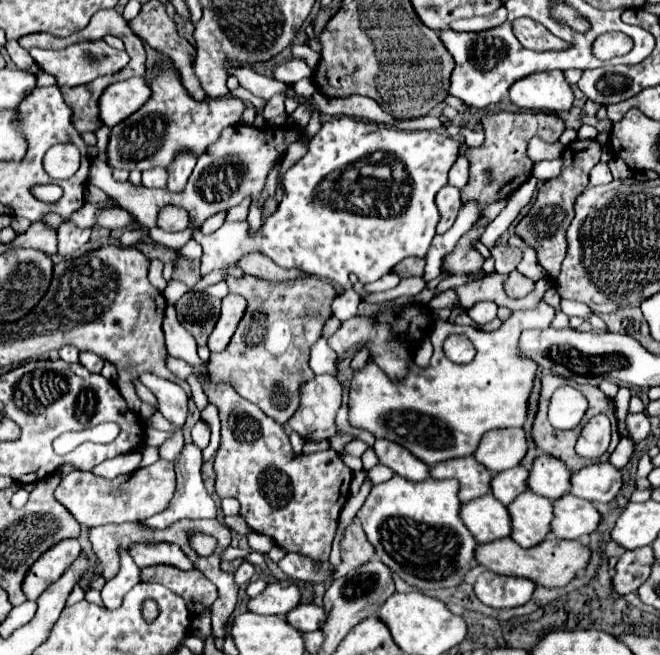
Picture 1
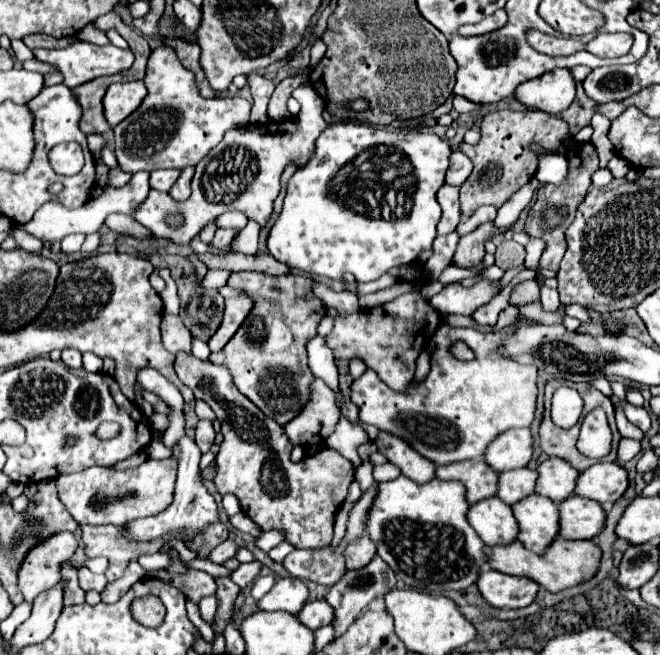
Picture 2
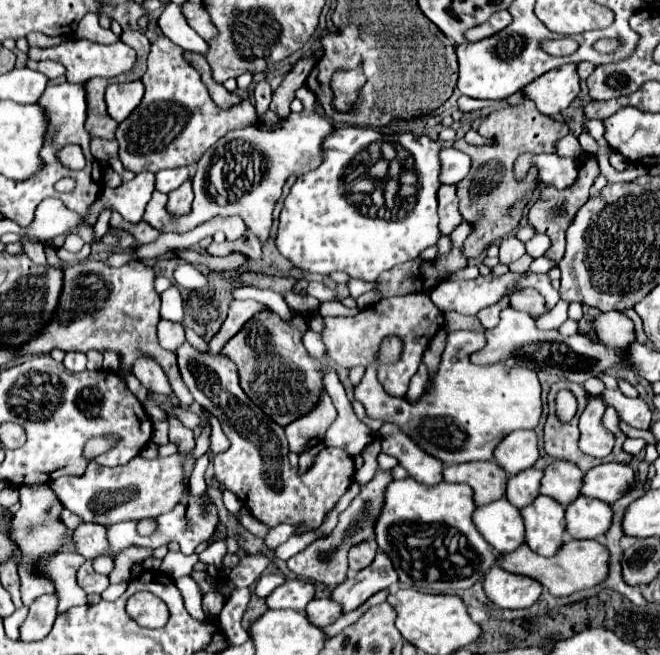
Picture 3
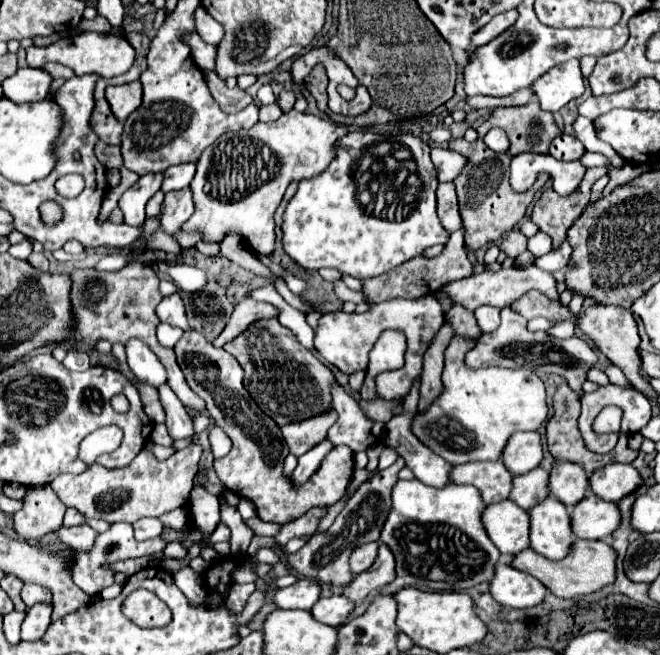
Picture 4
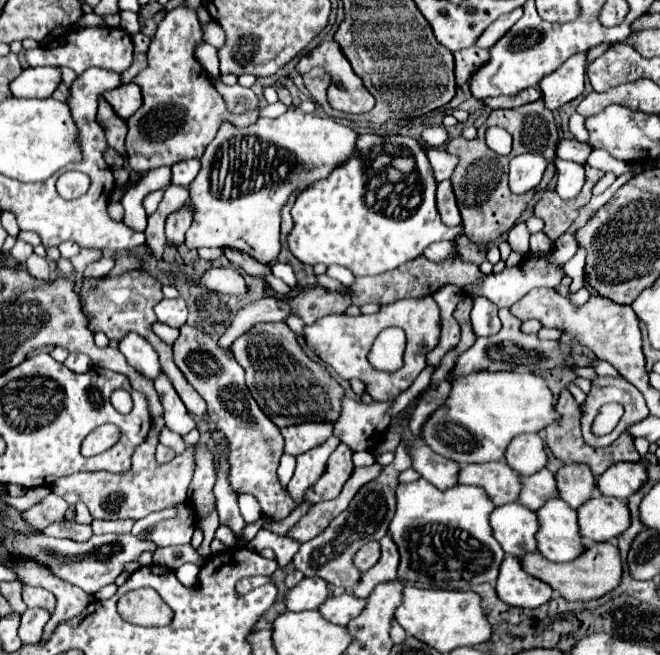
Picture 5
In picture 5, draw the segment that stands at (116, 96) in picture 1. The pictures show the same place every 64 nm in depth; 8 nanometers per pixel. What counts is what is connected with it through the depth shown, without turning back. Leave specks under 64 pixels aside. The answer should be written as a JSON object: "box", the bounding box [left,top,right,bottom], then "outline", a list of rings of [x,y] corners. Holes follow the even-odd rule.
{"box":[104,82,142,120],"outline":[[[130,82],[130,84],[122,84],[114,90],[108,90],[104,92],[104,98],[108,100],[108,104],[114,108],[114,112],[126,120],[130,118],[140,106],[142,106],[142,94],[140,94],[140,88]]]}

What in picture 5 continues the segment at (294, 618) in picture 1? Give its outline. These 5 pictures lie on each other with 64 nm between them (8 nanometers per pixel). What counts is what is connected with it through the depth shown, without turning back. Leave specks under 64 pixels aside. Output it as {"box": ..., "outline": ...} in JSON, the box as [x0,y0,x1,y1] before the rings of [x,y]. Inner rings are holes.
{"box":[318,594,364,626],"outline":[[[340,594],[340,596],[330,596],[320,608],[318,612],[322,614],[324,620],[338,624],[338,626],[346,626],[350,618],[358,616],[364,608],[364,600],[354,598],[352,594]]]}

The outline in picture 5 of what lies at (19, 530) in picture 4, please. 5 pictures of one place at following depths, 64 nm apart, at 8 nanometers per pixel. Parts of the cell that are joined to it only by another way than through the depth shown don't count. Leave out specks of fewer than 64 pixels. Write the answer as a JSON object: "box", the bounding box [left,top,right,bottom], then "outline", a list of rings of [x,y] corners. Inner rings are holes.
{"box":[22,492,68,532],"outline":[[[50,492],[46,498],[42,498],[36,506],[32,506],[30,510],[22,512],[22,520],[36,532],[42,532],[46,526],[60,522],[64,518],[68,510],[68,504],[56,496],[54,492]]]}

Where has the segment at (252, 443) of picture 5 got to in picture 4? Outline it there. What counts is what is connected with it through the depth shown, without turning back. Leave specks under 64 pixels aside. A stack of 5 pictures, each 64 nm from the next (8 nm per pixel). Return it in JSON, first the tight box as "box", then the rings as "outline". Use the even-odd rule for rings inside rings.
{"box":[174,330,354,524],"outline":[[[194,330],[184,332],[174,352],[188,386],[206,402],[206,410],[210,412],[214,424],[218,424],[232,440],[232,450],[224,458],[214,460],[214,470],[220,482],[236,496],[244,496],[254,502],[260,520],[288,524],[304,516],[310,508],[332,506],[344,496],[354,474],[352,450],[348,446],[332,448],[310,480],[296,488],[292,478],[284,474],[288,446],[282,438],[280,426],[274,424],[274,420],[270,420],[248,396],[248,390],[242,386],[242,368],[236,358],[224,348],[214,348]]]}

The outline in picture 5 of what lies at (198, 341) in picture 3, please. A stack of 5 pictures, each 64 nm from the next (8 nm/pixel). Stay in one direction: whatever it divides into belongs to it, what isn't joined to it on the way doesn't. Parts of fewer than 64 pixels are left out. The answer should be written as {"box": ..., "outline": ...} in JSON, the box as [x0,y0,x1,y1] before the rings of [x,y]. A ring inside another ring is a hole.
{"box":[154,298,188,328],"outline":[[[174,298],[174,300],[162,300],[154,308],[156,316],[160,322],[172,326],[172,328],[182,328],[186,324],[188,309],[185,301],[181,298]]]}

